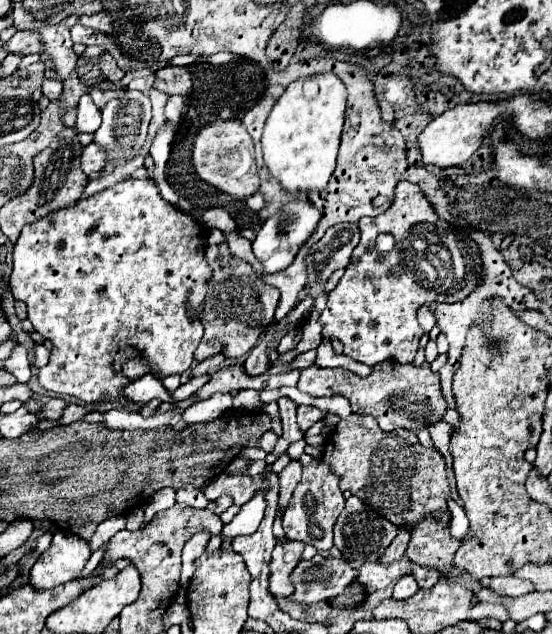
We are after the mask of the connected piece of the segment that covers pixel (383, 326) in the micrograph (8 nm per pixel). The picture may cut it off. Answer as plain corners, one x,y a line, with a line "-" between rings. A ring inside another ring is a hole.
401,181
395,189
395,201
391,205
391,209
387,209
385,213
377,215
377,217
363,217
363,221
359,221
359,229
361,229
361,243
357,245
345,275
341,277
341,281
337,283
337,287
329,293
327,299
327,307
321,313
321,323
323,327
323,337
331,339
337,337
343,345
345,345
345,355
353,357
359,363
365,363
369,367
377,365
379,361
387,361
387,359
395,359
395,361
403,361
403,363
411,363
415,359
415,353
419,349
419,339
423,335
419,323
417,323
417,309
429,303
457,303
463,301
471,291
475,291
479,287
479,277
483,273
481,261
477,259
475,247
473,247
473,255
467,253
465,255
465,275
457,277
453,273
453,259
449,249
445,249
445,245
431,245
431,227
435,229
439,223
439,215
435,213
433,205
427,201
427,197
423,195
421,187
409,181
-
379,233
391,233
395,237
395,247
387,253
381,253
375,249
375,239
-
435,249
445,249
445,261
441,261
435,255

